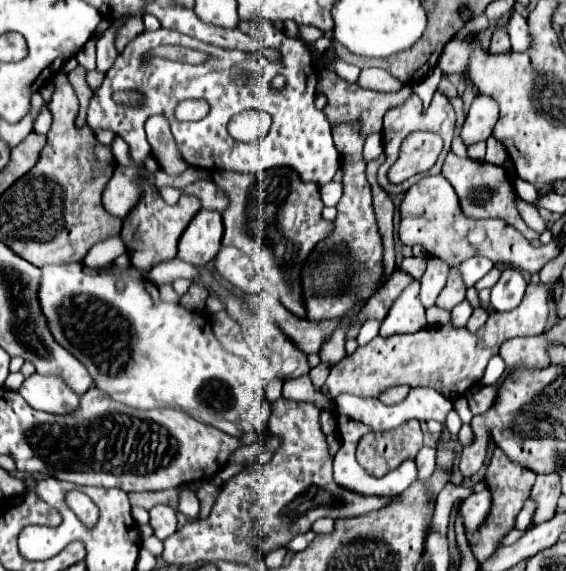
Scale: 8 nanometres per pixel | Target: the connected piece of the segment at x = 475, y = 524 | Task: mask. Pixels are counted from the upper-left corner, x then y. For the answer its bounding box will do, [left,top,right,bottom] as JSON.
[460,491,492,533]

